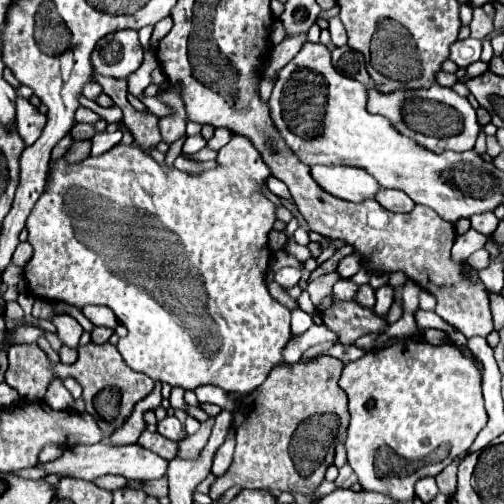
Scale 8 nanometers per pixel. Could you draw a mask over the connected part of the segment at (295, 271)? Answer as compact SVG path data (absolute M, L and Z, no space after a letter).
M280 268L278 272L274 272L274 280L282 286L282 288L290 288L296 286L302 278L302 270L300 268Z

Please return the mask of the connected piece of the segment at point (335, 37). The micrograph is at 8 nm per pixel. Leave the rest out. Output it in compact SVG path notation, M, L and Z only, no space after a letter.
M338 16L328 22L328 30L330 30L330 36L332 36L332 44L334 46L344 46L346 44L346 30L344 30L342 22L338 20Z

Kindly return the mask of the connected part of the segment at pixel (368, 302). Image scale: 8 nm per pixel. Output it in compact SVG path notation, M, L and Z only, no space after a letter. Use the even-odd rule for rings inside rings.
M362 284L362 286L358 288L356 298L358 298L358 302L360 302L362 306L372 308L372 306L374 306L374 302L376 302L376 298L374 298L374 290L370 288L370 284ZM362 286L366 286L366 288L362 288Z

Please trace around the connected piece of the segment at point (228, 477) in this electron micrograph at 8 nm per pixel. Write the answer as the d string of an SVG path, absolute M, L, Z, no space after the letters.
M318 356L312 360L300 360L296 364L282 362L270 370L270 376L264 380L256 392L250 392L236 400L234 406L234 428L236 428L236 452L234 462L224 476L220 476L212 488L210 498L222 496L234 484L240 488L256 490L280 490L280 492L314 492L316 486L324 480L324 464L314 470L310 476L298 474L292 456L290 440L298 424L318 412L336 412L340 418L340 432L348 428L348 396L338 386L338 378L344 364L332 356Z

